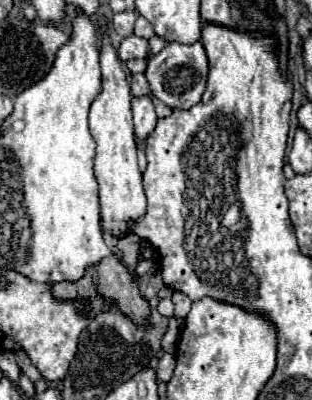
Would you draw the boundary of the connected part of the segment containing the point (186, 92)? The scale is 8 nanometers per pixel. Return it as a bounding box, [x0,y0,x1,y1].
[147,41,207,109]

